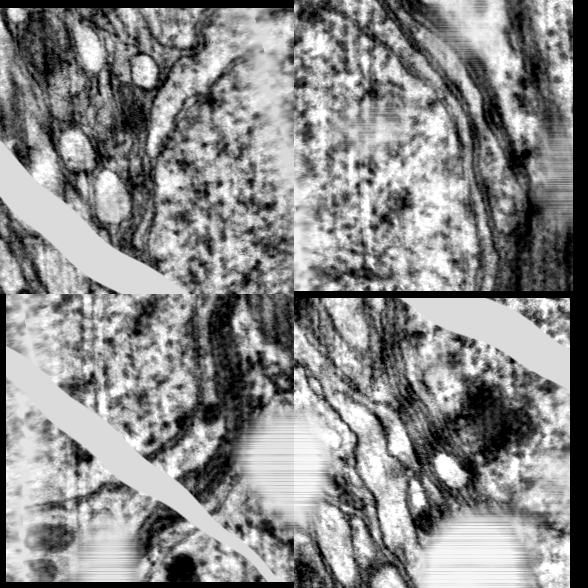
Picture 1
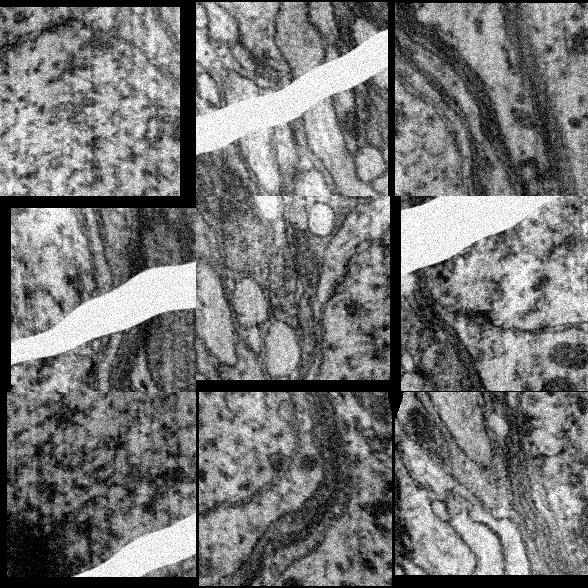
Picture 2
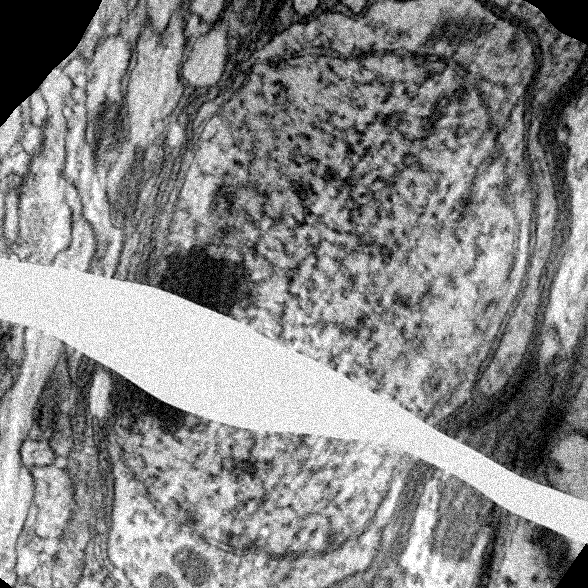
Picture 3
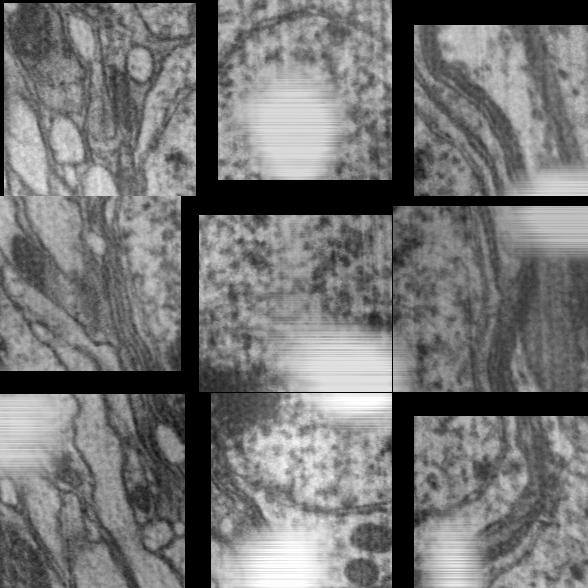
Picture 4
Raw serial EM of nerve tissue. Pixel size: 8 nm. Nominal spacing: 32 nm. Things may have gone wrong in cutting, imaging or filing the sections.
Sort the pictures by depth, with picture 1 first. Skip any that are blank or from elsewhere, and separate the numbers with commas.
1, 2, 4, 3

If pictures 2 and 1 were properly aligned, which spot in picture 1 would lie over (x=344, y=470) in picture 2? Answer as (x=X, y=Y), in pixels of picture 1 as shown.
(x=247, y=419)

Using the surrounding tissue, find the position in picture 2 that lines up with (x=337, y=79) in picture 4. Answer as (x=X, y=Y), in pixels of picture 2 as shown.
(x=97, y=89)

